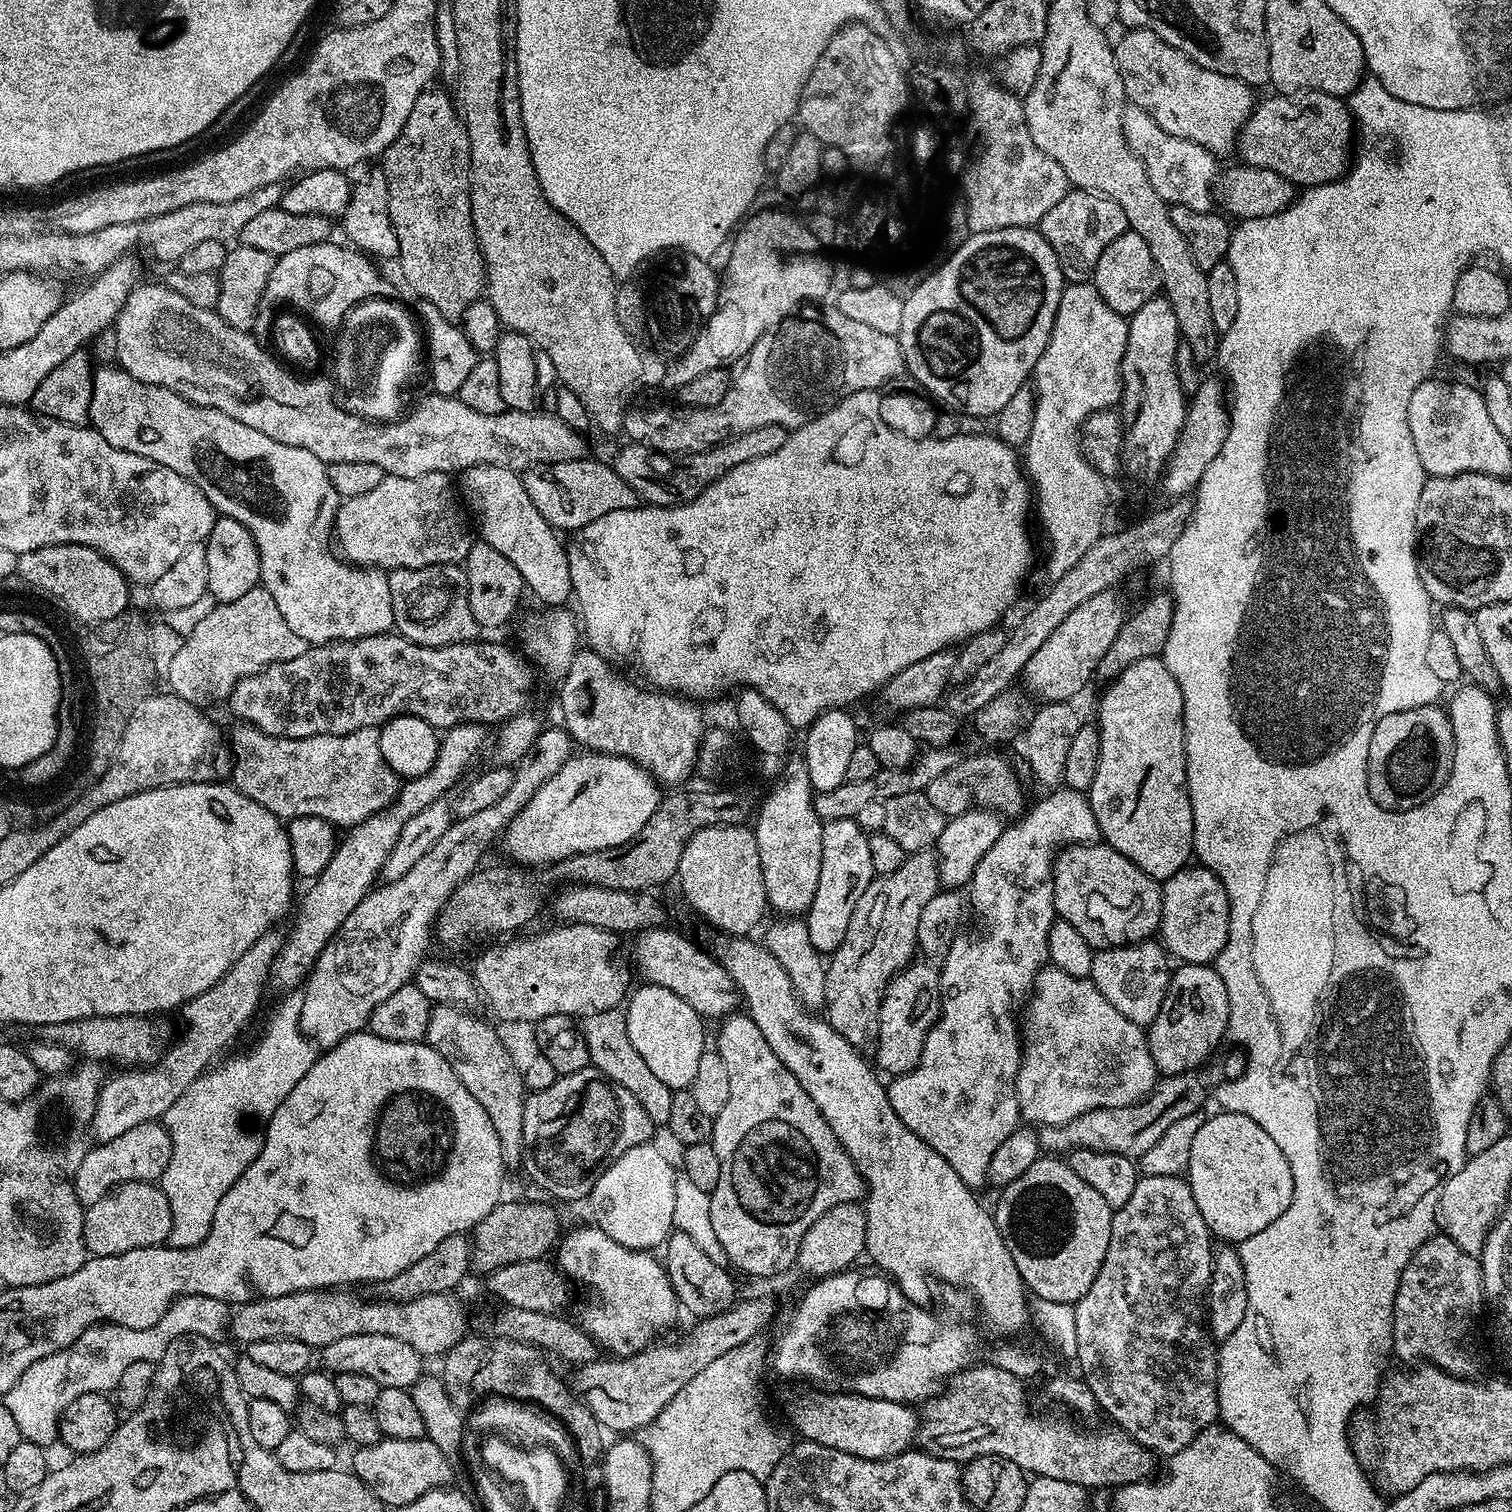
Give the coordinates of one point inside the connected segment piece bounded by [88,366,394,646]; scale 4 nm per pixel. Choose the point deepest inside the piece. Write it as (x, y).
(282, 494)

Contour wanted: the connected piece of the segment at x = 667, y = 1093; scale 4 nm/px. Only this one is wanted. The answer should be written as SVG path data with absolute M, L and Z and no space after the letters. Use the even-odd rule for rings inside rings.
M611 1008L605 1012L595 1012L585 1016L582 1020L582 1031L586 1046L590 1050L591 1067L606 1074L606 1078L618 1082L618 1086L626 1086L626 1090L630 1090L630 1094L638 1098L638 1103L642 1105L642 1110L646 1110L653 1125L666 1126L674 1110L672 1097L674 1089L659 1080L650 1071L650 1066L646 1066L642 1054L634 1050L634 1042L630 1042L630 1034L626 1030L624 1012L620 1008Z

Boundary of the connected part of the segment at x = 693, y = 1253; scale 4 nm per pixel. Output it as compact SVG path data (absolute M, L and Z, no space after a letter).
M673 1231L666 1241L667 1248L668 1253L662 1256L664 1269L668 1272L676 1297L687 1311L689 1308L693 1312L693 1317L716 1316L737 1303L738 1295L736 1296L736 1284L732 1281L733 1273L725 1265L710 1262L710 1258L694 1243L690 1234Z

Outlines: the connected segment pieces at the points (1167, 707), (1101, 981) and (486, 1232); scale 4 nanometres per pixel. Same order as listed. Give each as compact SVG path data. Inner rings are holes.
M1147 656L1134 662L1107 685L1100 700L1100 753L1098 770L1086 795L1098 818L1103 843L1118 850L1146 874L1161 882L1193 859L1194 814L1188 797L1186 746L1184 745L1184 703L1182 690L1163 659Z
M1159 943L1127 944L1121 948L1102 948L1092 957L1091 982L1118 1010L1118 1014L1126 1014L1130 1022L1147 1026L1158 1018L1158 1010L1162 1010L1162 1002L1168 989L1168 968L1170 956Z
M519 1199L497 1204L482 1222L471 1229L472 1268L487 1274L514 1262L526 1262L547 1257L561 1239L560 1216L551 1208L551 1203L527 1203ZM552 1248L552 1249L551 1249Z

